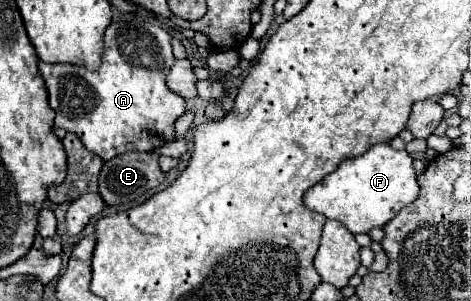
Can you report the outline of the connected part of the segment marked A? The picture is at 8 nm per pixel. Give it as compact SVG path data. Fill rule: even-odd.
M147 21L143 23L111 23L111 31L105 31L105 51L97 71L89 71L71 63L43 63L39 61L39 71L43 75L49 105L55 111L55 127L63 127L75 133L83 145L109 161L115 155L127 151L153 151L173 141L173 123L185 115L185 99L171 93L165 85L165 75L169 65L175 61L171 53L171 35ZM151 57L151 65L145 67L143 61Z

